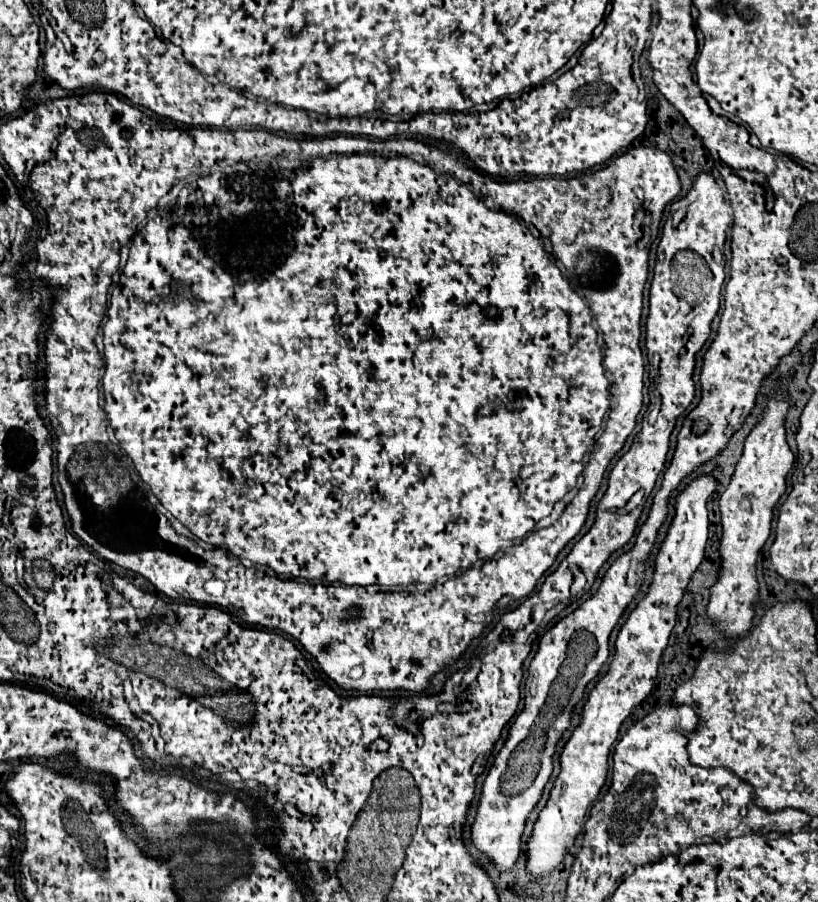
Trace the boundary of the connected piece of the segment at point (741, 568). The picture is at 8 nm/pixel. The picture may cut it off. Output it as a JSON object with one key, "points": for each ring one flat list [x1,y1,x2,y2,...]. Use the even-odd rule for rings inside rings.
{"points":[[775,392,769,400,767,400,767,408,763,410,763,418,761,422,753,428,753,432,747,436,745,440,745,448,743,448,743,456,737,464,735,476,729,484,729,488,723,492,721,496,721,522,725,520,723,526,723,538,721,538,721,570,719,570,719,580,717,584,711,588,711,600,707,606,707,616,721,626,721,630,727,634,727,638,735,638,735,636,743,636,749,628,751,628,751,620,753,620,753,600,757,598,757,580,755,580,755,564,757,564,757,554,763,548,763,544,767,542,769,534,771,534,771,518,773,518,773,508,779,502,779,498,785,494,787,488,787,474,793,468,793,452,789,450,789,444,785,440,785,428,783,428,783,418,787,414,789,402,787,402,787,392]]}

